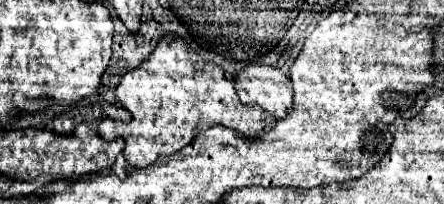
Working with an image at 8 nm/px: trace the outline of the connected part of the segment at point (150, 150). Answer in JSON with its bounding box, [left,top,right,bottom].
[117,35,265,167]

